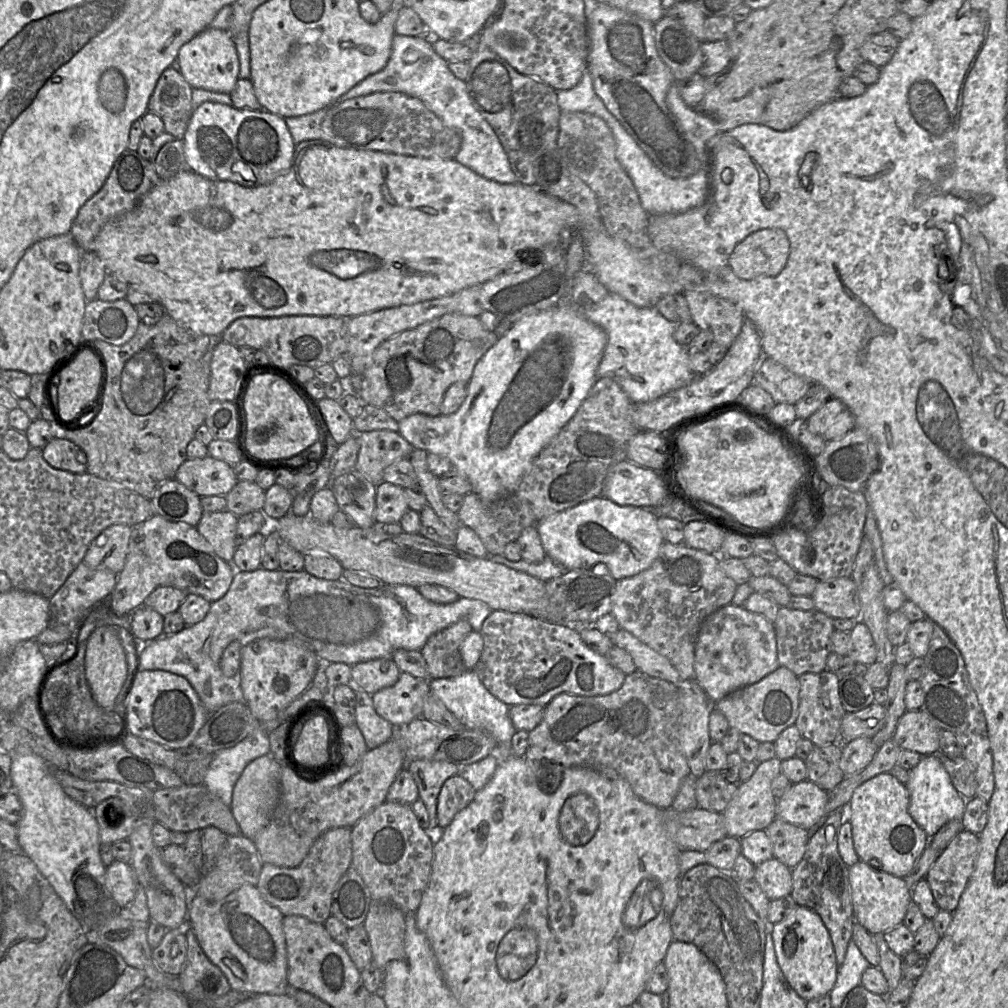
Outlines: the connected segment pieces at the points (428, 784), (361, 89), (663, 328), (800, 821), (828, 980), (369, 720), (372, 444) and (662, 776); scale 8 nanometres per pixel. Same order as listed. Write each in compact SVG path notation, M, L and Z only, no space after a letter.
M418 759L406 764L419 792L419 798L426 806L429 815L429 827L426 833L433 844L437 843L442 835L435 834L433 829L437 823L437 801L444 782L451 776L458 775L460 766L445 760Z
M395 33L392 40L392 52L386 66L382 70L367 76L353 86L345 94L337 98L333 105L340 104L355 97L384 91L400 92L418 98L442 121L445 126L457 130L462 138L460 150L454 158L457 162L488 180L502 184L514 184L519 182L511 169L506 152L504 151L504 148L493 128L473 106L468 94L466 82L457 78L450 71L448 61L434 51L431 36L427 34L406 36Z
M609 292L599 303L582 308L585 318L601 327L607 335L607 344L597 368L597 378L613 379L633 403L647 403L671 391L688 385L696 377L690 368L689 350L674 338L676 324L662 316L656 308L640 308L615 293Z
M809 780L791 787L776 801L776 817L810 831L818 829L827 816L828 792Z
M796 904L785 919L770 926L777 962L790 986L805 1001L829 995L837 979L838 965L830 934L821 917Z
M355 688L356 725L361 731L368 749L374 749L393 736L393 725L381 717L373 706L372 697L361 688Z
M375 430L356 434L360 449L354 469L376 487L384 482L383 473L388 466L408 459L414 450L398 432Z
M636 670L626 675L622 686L606 695L578 696L561 693L544 709L538 726L529 732L529 746L524 758L538 778L540 762L569 767L587 767L609 779L625 779L634 794L660 809L670 808L681 781L690 774L678 740L681 717L681 684L651 677Z

